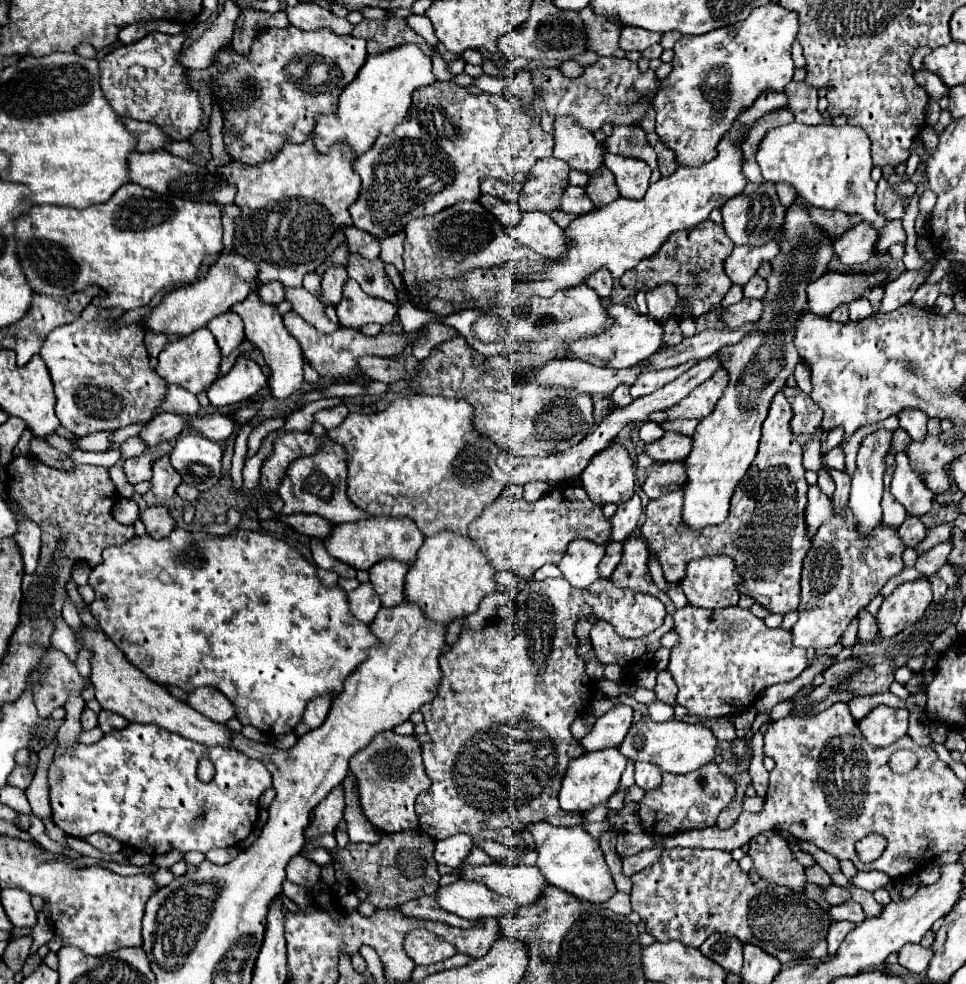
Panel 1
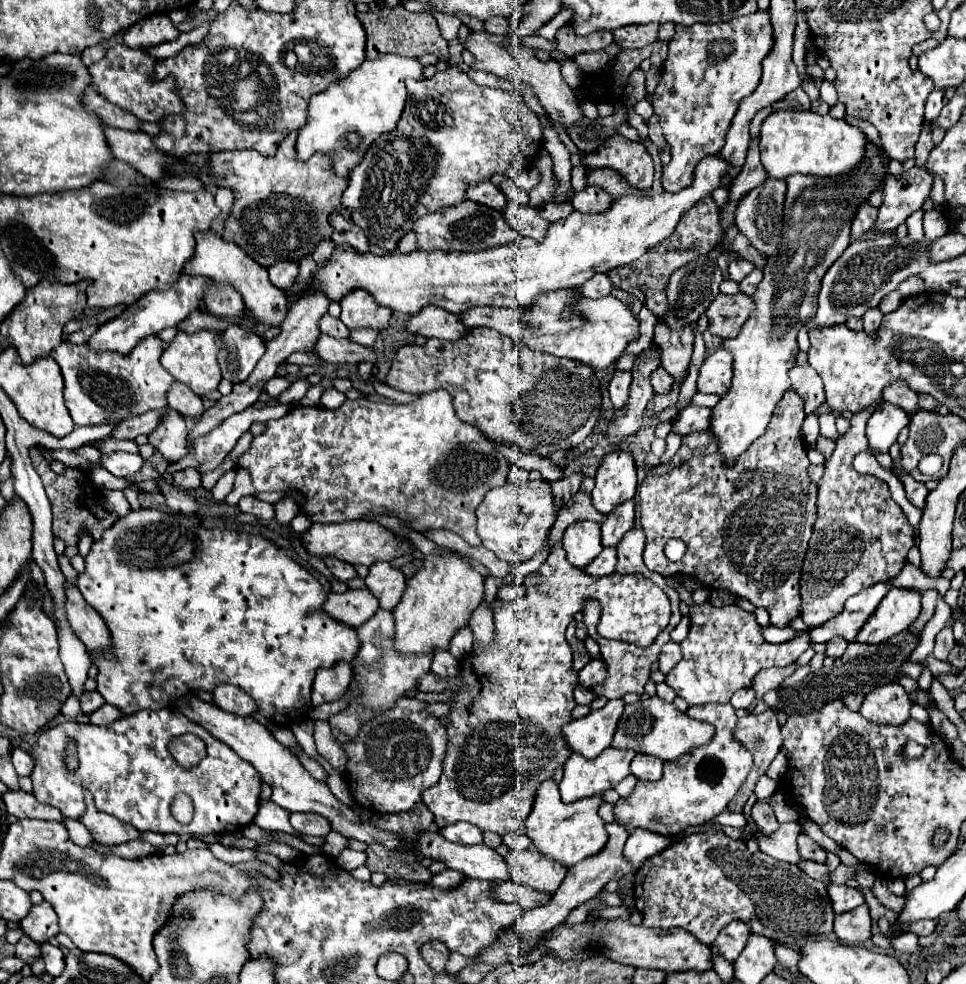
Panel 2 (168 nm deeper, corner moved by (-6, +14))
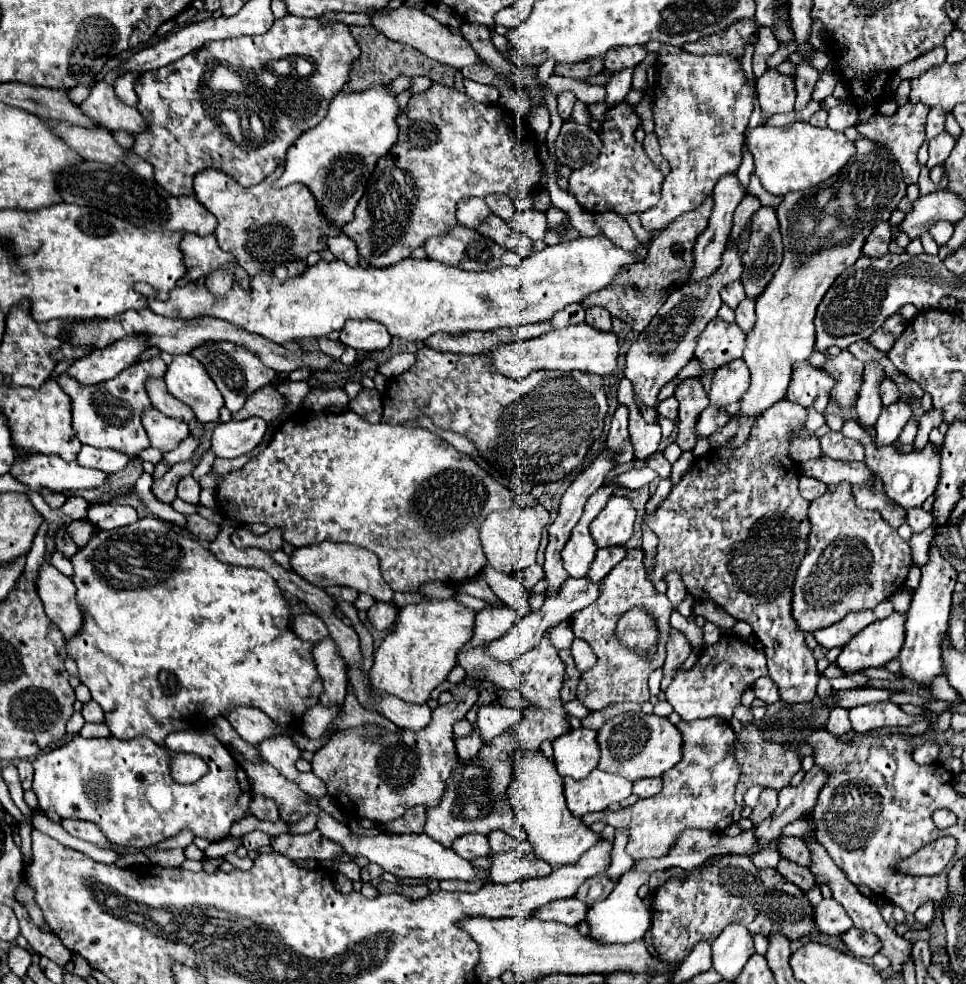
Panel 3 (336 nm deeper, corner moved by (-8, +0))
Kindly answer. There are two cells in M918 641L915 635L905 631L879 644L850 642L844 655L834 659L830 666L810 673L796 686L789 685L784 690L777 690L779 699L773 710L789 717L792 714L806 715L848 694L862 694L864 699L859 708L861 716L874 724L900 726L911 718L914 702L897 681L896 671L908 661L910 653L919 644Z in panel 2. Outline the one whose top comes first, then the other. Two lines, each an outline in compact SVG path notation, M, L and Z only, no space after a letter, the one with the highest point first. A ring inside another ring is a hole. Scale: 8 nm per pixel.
M909 631L893 636L887 642L868 645L859 642L850 642L846 652L841 658L834 659L830 666L824 666L818 672L812 672L796 686L789 685L778 691L778 704L774 706L775 712L783 712L786 716L792 714L811 714L818 711L828 702L833 702L848 694L866 695L876 686L886 685L897 681L896 671L908 661L910 653L919 644L919 639Z
M895 681L876 686L864 695L859 712L874 724L900 726L911 718L913 703L903 686Z

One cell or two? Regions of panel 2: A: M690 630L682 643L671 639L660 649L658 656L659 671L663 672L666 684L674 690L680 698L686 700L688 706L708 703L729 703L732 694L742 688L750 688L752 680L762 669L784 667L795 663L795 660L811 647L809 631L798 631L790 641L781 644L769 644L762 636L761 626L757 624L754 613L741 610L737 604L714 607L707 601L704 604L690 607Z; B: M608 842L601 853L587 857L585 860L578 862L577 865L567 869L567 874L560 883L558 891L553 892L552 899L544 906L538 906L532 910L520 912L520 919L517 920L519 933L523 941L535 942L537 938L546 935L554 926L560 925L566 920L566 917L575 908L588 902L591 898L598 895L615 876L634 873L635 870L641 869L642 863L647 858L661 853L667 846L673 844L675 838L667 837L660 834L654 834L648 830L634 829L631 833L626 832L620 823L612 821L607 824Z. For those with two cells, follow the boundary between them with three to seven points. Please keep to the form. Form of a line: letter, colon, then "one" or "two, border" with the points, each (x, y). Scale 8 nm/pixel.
A: two, border (680, 643), (681, 657), (664, 674)
B: two, border (629, 833), (623, 846), (623, 852), (625, 859), (635, 869)

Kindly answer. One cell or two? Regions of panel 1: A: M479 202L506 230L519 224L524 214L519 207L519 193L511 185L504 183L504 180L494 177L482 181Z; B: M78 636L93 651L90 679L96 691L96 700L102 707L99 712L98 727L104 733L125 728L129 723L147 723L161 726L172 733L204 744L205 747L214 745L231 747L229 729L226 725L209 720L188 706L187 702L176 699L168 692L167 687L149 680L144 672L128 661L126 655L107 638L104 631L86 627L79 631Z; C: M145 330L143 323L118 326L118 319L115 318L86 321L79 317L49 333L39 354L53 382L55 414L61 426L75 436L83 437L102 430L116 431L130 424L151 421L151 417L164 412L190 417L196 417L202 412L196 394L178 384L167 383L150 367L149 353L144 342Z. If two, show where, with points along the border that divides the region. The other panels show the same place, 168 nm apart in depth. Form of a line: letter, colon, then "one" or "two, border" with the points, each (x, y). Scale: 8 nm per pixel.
A: two, border (481, 194), (487, 193), (506, 201), (518, 203)
B: two, border (102, 710), (105, 709), (119, 713), (129, 722)
C: two, border (167, 383), (163, 400), (152, 411), (152, 416)

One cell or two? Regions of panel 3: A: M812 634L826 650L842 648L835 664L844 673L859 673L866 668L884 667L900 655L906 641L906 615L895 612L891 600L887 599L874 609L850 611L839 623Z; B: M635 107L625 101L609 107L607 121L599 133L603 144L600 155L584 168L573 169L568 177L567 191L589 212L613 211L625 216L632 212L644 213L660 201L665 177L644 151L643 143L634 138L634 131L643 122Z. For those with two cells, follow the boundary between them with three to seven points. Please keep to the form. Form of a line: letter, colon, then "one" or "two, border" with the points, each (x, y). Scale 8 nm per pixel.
A: two, border (894, 612), (892, 611), (886, 617), (866, 625), (842, 648)
B: one

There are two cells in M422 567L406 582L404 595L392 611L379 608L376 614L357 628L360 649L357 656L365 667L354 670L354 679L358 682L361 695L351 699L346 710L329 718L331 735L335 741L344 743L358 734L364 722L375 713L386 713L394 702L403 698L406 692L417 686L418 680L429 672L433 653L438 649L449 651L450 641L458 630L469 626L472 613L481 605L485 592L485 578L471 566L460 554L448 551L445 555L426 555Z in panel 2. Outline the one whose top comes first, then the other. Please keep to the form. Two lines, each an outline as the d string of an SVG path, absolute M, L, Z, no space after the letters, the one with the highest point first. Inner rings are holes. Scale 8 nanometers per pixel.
M448 551L445 555L426 555L422 567L406 582L404 595L392 609L394 616L393 647L401 654L425 655L438 649L449 651L450 641L458 630L469 626L472 613L481 605L485 578L460 554Z
M379 608L376 614L357 628L360 649L357 656L365 667L354 670L354 679L358 682L361 695L351 699L351 704L346 710L329 718L331 735L335 741L344 743L358 734L364 722L371 719L375 713L386 713L394 706L394 702L403 698L406 692L417 686L418 680L429 672L433 653L425 655L401 654L393 647L394 616L392 611Z

